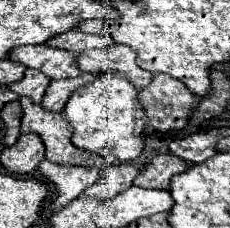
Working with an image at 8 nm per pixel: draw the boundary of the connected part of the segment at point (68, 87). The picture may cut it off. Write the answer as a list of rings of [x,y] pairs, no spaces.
[[[84,73],[76,79],[60,79],[60,81],[50,81],[44,99],[42,99],[42,107],[52,111],[52,113],[60,113],[68,101],[68,97],[76,91],[76,87],[88,83],[92,79],[92,73]]]

